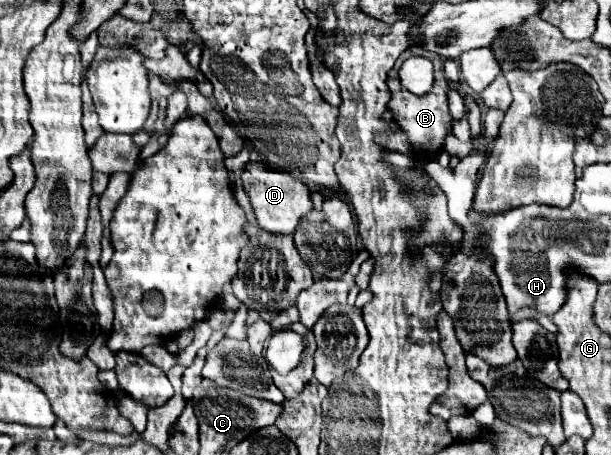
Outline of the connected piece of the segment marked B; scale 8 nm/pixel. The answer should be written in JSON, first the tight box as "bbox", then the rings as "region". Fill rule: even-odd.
{"bbox":[388,47,452,161],"region":[[[416,47],[416,51],[412,51],[412,49],[404,51],[404,53],[396,59],[392,71],[388,73],[388,87],[390,87],[390,93],[392,93],[388,107],[392,109],[394,119],[396,119],[396,123],[400,125],[400,129],[408,135],[408,139],[410,139],[414,151],[416,151],[416,159],[418,159],[418,161],[420,161],[420,159],[424,159],[424,161],[432,159],[432,155],[436,155],[436,151],[442,149],[444,137],[450,133],[448,127],[450,127],[450,123],[452,123],[452,115],[450,115],[450,111],[448,111],[448,101],[446,101],[448,81],[446,81],[446,77],[444,77],[444,63],[442,63],[442,59],[440,59],[438,55],[432,55],[430,51],[422,51],[422,49],[418,49],[418,47]],[[412,55],[428,57],[428,59],[434,63],[434,87],[432,87],[432,91],[426,93],[426,95],[414,95],[414,93],[410,93],[410,91],[400,83],[398,69],[400,69],[400,65],[402,65],[408,57],[412,57]]]}

